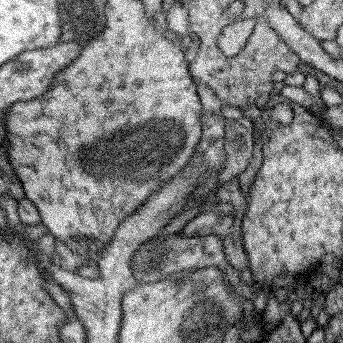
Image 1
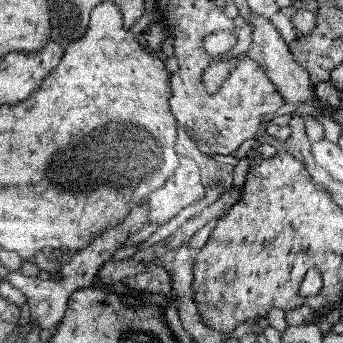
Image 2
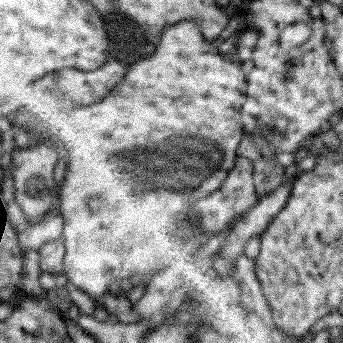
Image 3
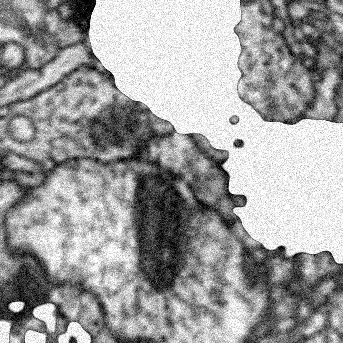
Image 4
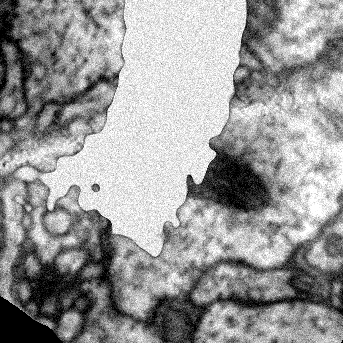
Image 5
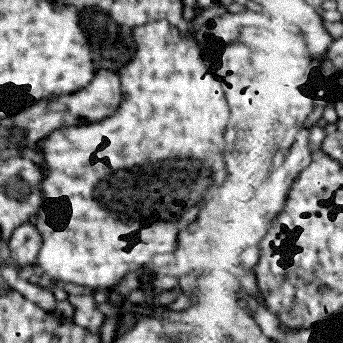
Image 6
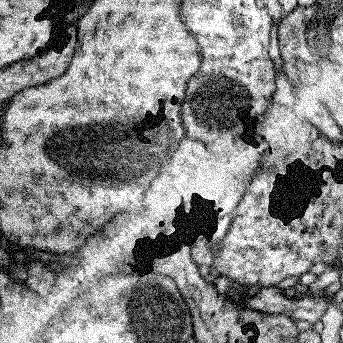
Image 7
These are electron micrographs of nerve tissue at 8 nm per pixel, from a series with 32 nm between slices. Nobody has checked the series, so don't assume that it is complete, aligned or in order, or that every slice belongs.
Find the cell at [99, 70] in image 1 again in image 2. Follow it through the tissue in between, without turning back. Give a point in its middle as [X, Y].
[55, 176]

